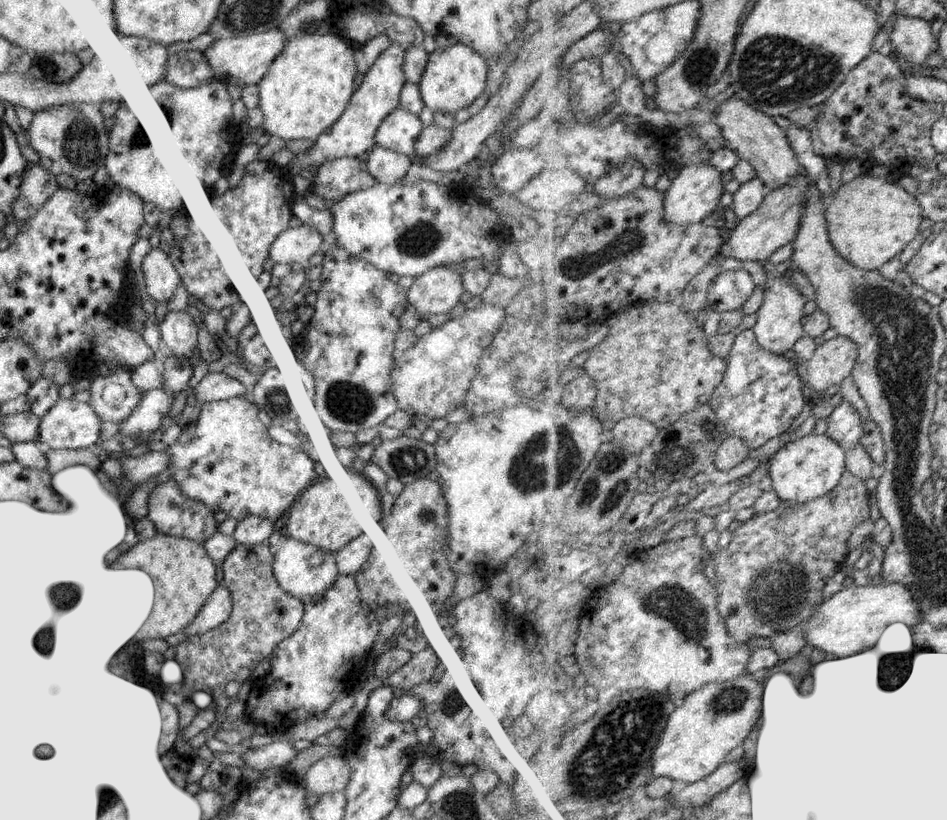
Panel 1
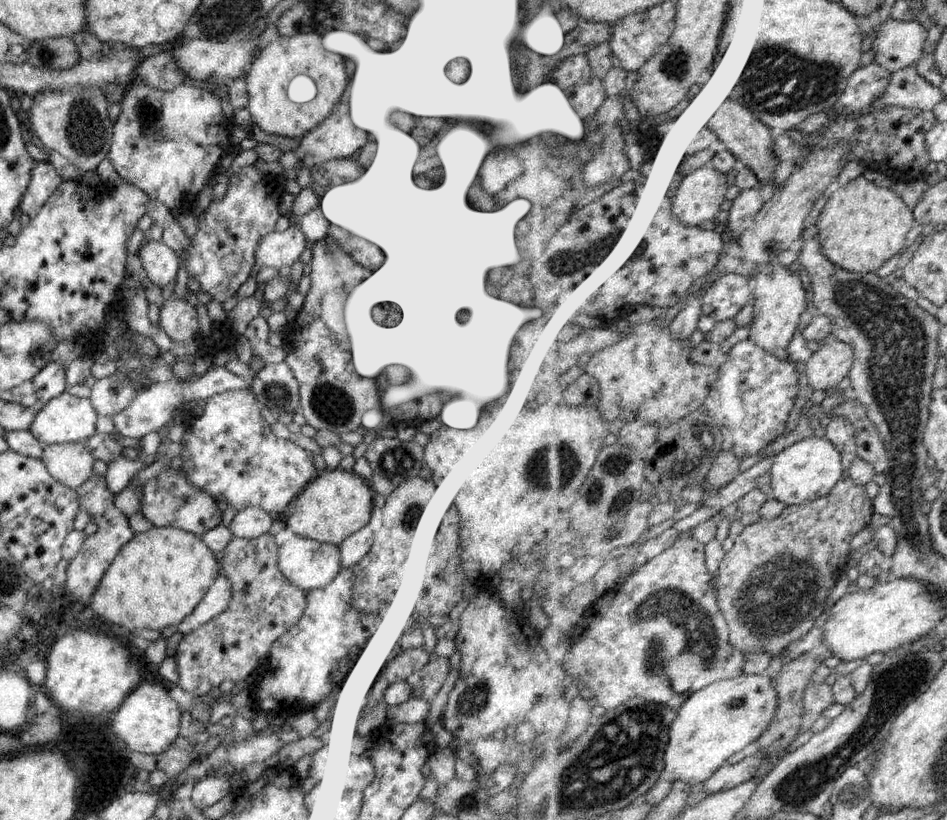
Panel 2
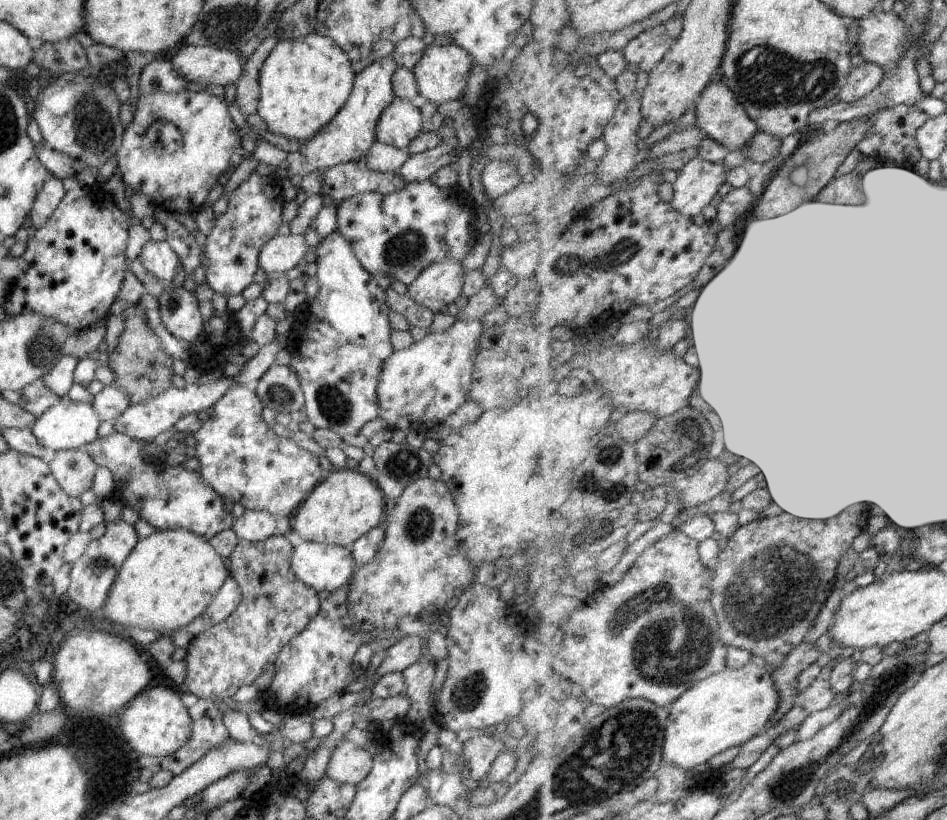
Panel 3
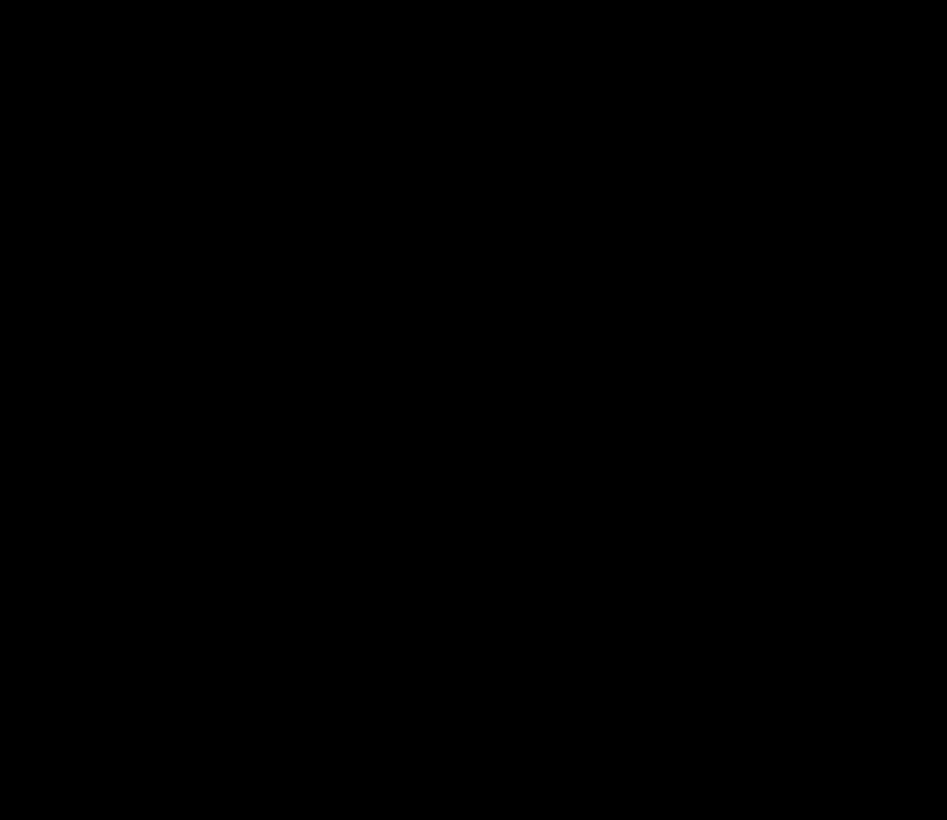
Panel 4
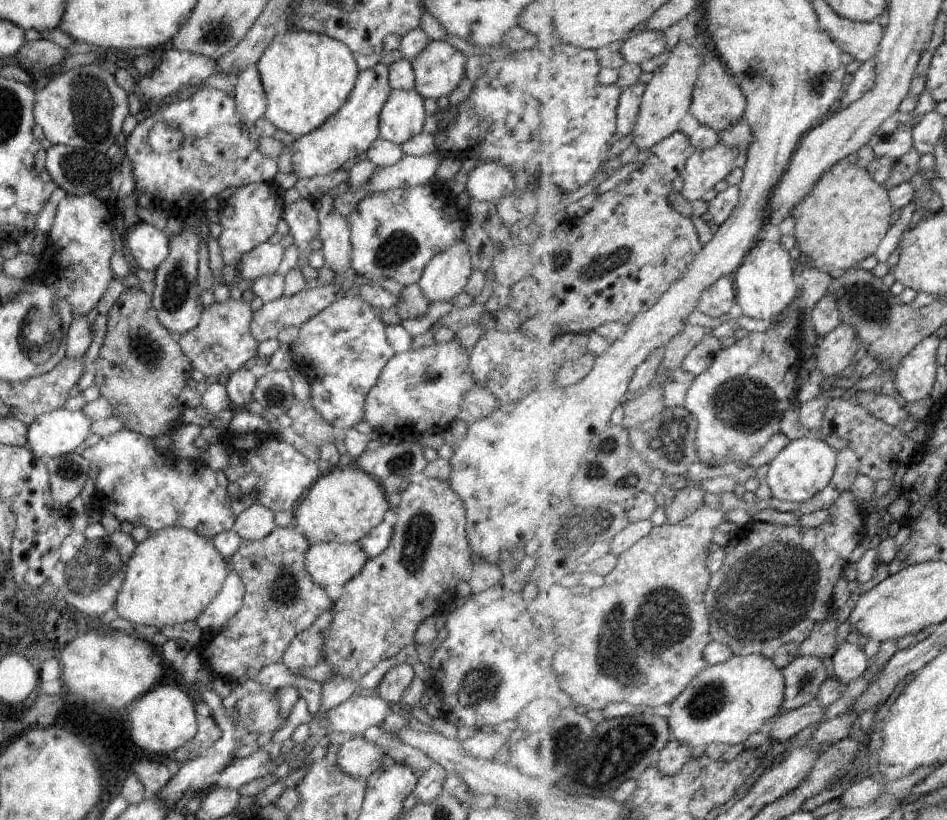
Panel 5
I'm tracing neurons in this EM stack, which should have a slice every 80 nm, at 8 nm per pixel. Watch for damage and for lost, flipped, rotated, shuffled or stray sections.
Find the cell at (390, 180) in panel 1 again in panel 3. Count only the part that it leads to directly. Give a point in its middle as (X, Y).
(380, 158)

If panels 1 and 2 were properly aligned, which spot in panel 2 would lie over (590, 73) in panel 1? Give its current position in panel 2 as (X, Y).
(576, 68)

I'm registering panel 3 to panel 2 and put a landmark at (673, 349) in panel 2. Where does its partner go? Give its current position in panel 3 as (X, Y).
(668, 347)

